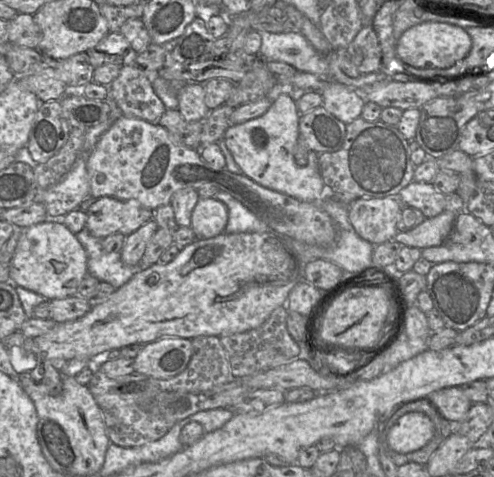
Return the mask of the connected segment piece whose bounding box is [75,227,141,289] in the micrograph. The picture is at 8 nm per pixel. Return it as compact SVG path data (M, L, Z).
M86 227L75 235L86 250L88 273L100 281L108 282L118 289L141 271L140 265L125 264L121 253L107 252L102 239L93 236Z

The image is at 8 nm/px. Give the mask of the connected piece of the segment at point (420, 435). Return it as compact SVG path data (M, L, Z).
M413 411L402 415L388 428L388 446L397 453L407 454L427 445L435 434L433 421L425 414Z

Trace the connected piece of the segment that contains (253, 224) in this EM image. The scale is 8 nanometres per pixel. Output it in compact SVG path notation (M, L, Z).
M219 191L215 194L214 199L223 202L228 208L226 233L265 233L272 231L264 221L260 220L230 194Z

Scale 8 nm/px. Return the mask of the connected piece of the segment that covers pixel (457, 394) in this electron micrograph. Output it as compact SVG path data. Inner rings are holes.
M462 387L443 388L428 395L441 417L451 423L461 422L473 404Z

